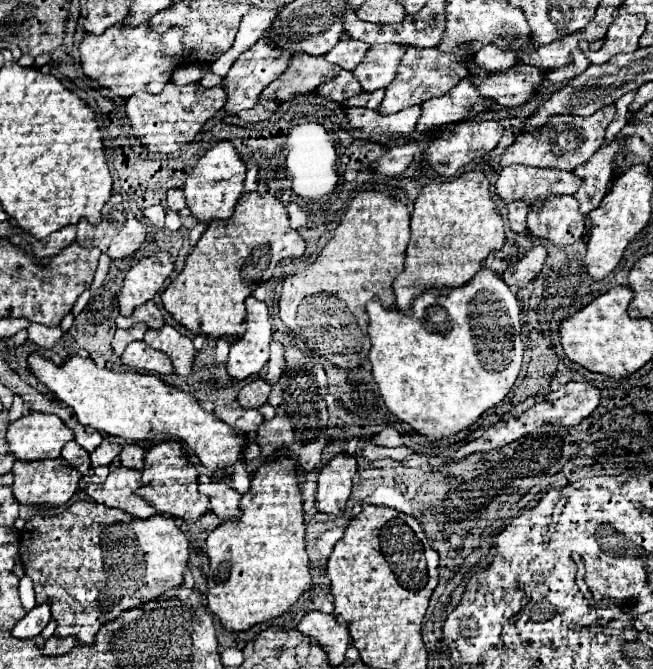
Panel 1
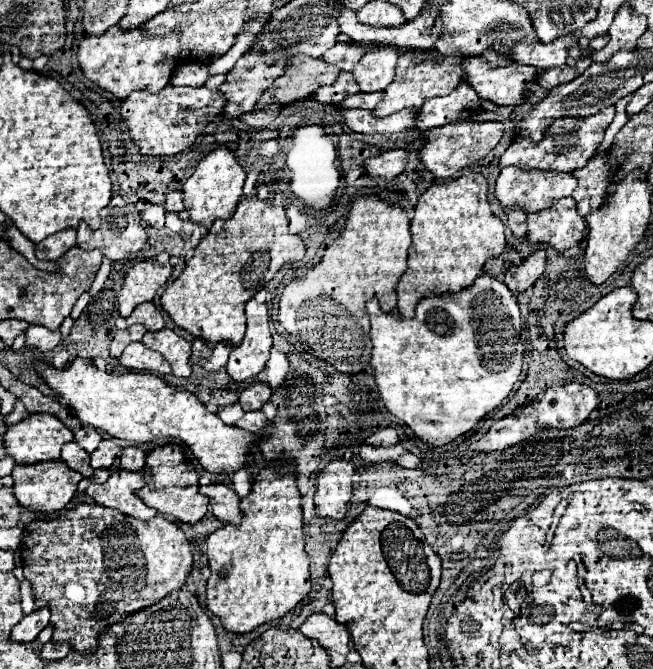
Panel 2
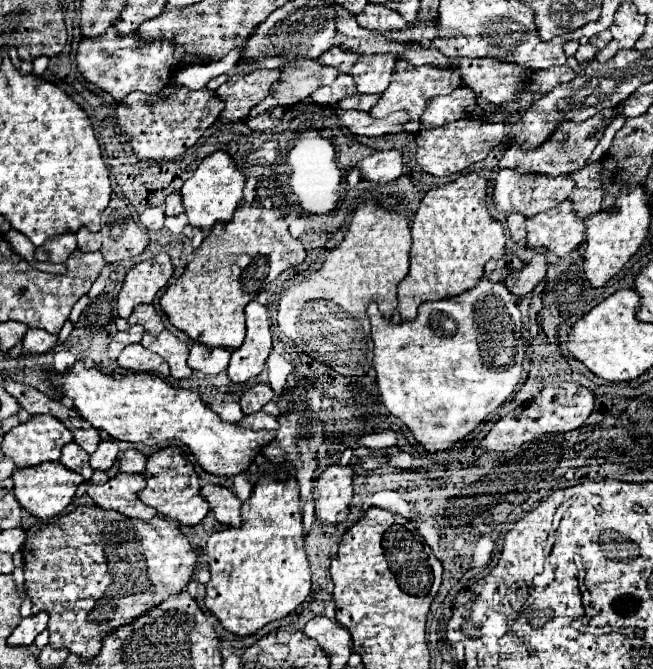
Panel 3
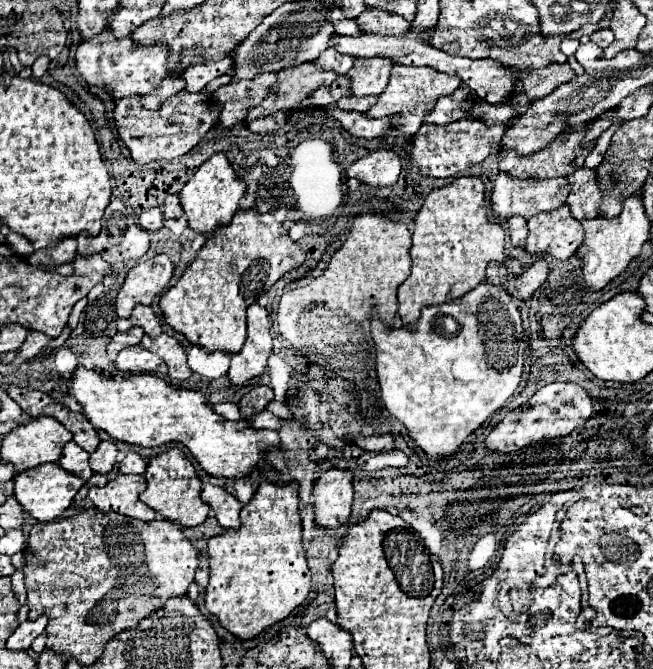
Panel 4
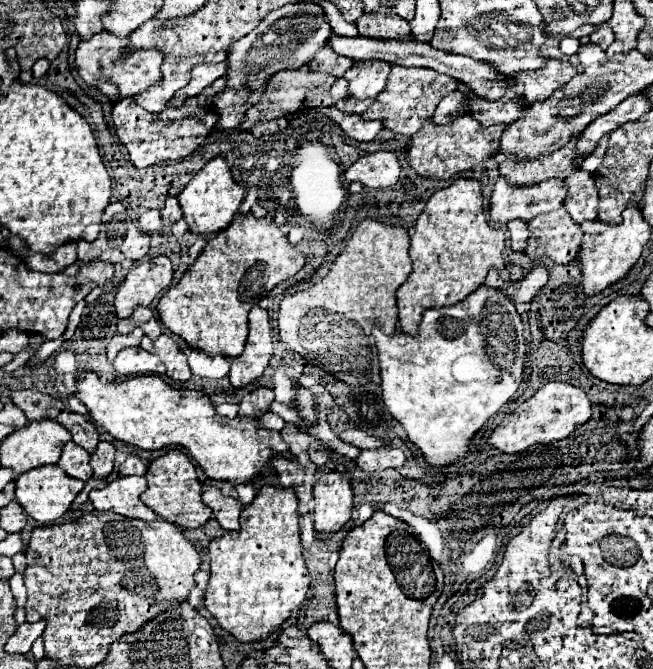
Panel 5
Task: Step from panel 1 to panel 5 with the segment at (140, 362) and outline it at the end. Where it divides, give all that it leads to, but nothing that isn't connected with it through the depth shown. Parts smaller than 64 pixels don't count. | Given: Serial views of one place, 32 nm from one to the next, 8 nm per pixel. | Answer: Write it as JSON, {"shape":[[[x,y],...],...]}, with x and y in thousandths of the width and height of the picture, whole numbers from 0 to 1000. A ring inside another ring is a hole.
{"shape":[[[214,517],[190,520],[187,526],[181,526],[172,547],[184,562],[217,562],[217,559],[251,562],[254,559],[254,550],[245,541],[245,535],[221,526]]]}

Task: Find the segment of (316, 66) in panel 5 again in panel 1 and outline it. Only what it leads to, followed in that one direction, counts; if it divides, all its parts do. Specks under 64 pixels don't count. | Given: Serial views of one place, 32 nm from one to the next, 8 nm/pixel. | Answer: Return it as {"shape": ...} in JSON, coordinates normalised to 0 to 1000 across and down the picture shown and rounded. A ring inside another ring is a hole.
{"shape":[[[536,57],[536,60],[518,63],[496,87],[508,96],[518,96],[527,105],[539,105],[539,102],[545,102],[545,96],[551,96],[551,90],[564,78],[564,72],[567,72],[564,66]]]}

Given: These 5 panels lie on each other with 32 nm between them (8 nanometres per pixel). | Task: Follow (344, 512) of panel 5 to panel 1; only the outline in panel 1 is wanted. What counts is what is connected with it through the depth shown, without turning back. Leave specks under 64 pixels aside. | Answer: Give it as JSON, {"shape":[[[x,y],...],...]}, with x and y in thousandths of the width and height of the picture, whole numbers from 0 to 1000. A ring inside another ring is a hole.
{"shape":[[[518,679],[511,682],[490,706],[487,706],[487,729],[484,729],[484,762],[493,768],[508,768],[508,771],[524,771],[530,750],[536,744],[539,732],[539,712],[545,709],[545,685]]]}

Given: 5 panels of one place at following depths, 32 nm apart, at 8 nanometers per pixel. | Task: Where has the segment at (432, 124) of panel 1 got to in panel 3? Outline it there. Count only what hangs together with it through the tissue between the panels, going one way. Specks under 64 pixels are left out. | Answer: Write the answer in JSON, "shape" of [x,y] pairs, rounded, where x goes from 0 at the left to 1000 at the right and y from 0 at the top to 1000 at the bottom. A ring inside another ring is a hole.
{"shape":[[[701,129],[698,138],[674,143],[655,155],[646,173],[646,188],[680,188],[695,179],[720,176],[729,155],[729,141],[717,135],[717,129]]]}

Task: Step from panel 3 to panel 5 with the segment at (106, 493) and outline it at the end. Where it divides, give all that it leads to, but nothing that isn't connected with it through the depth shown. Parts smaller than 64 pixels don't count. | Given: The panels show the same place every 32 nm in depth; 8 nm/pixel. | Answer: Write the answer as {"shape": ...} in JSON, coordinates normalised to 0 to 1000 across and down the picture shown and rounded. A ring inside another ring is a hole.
{"shape":[[[190,712],[178,714],[156,732],[141,732],[138,747],[150,765],[178,765],[193,774],[211,774],[233,780],[242,771],[214,747],[214,738],[224,732],[221,712]]]}

